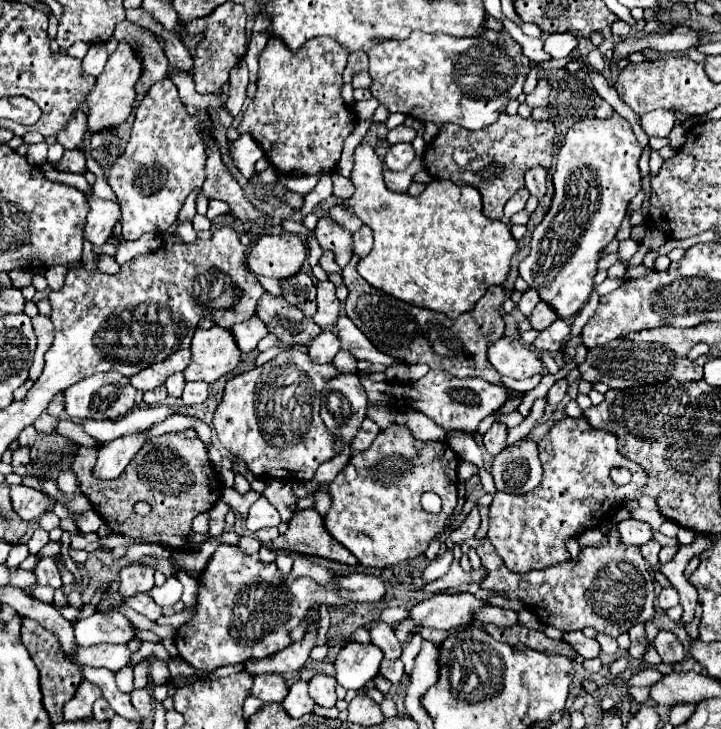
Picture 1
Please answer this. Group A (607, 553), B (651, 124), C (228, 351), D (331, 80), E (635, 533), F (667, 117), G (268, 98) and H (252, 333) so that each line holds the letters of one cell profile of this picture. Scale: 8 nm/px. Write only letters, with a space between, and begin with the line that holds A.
A
B F
C
D G
E
H

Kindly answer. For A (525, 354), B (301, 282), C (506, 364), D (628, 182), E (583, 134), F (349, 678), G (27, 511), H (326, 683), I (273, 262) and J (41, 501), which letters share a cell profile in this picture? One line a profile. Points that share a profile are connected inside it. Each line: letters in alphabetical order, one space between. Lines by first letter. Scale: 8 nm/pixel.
A C
B
D E
F
G J
H
I

